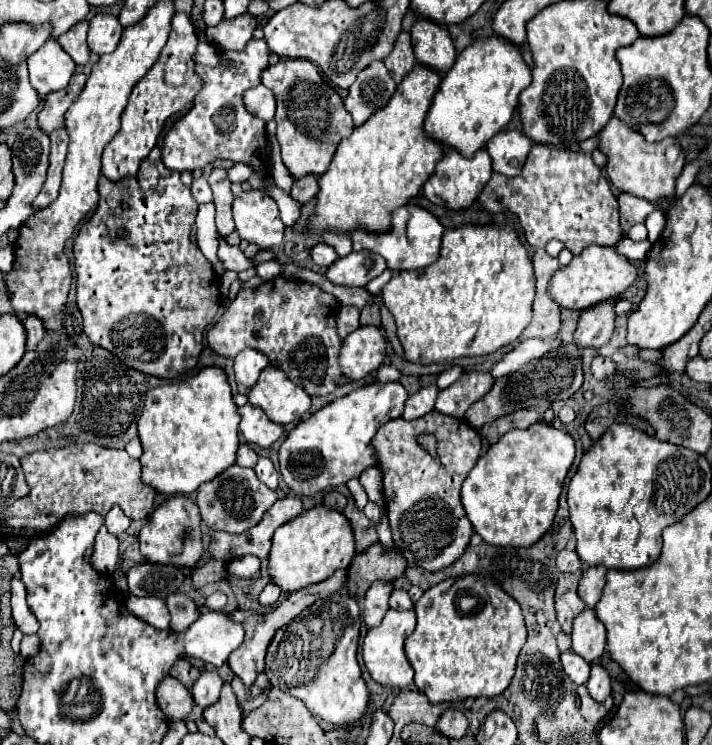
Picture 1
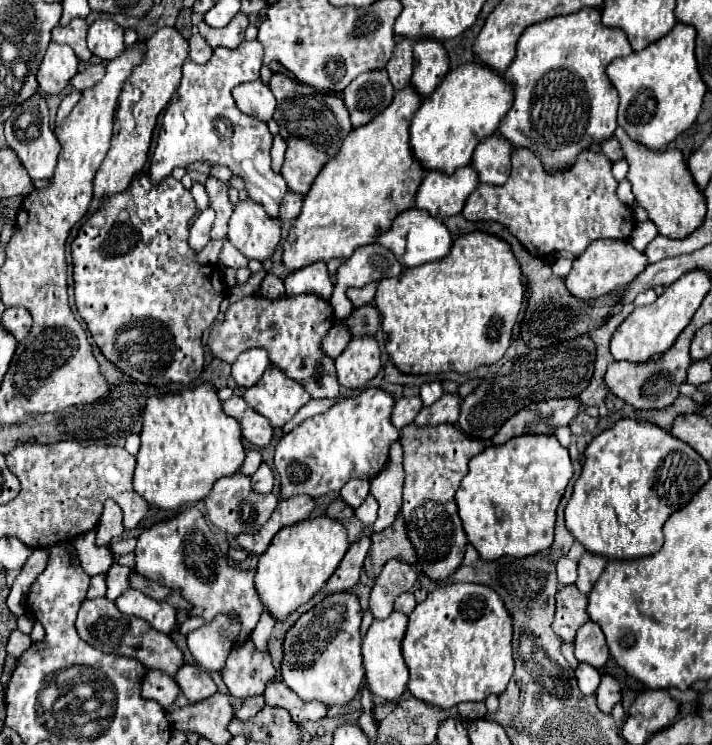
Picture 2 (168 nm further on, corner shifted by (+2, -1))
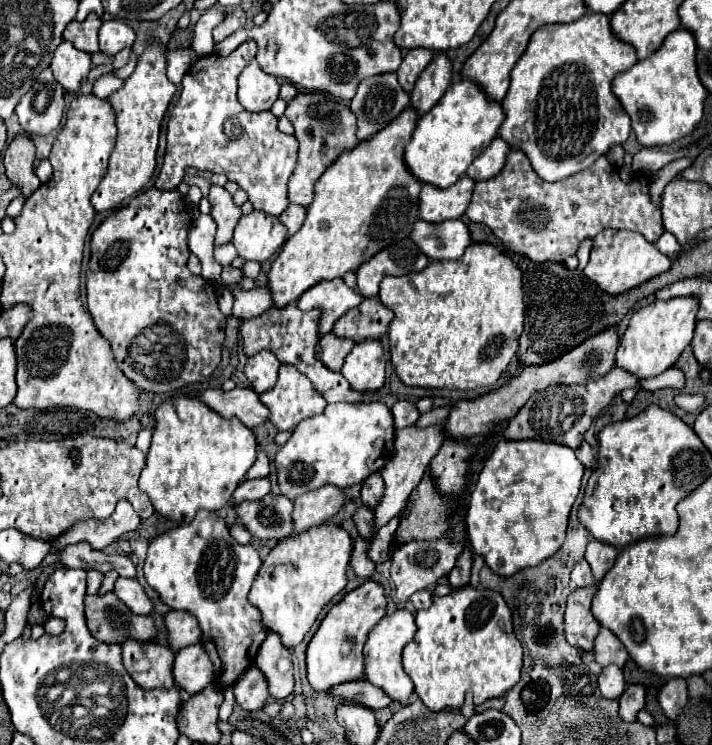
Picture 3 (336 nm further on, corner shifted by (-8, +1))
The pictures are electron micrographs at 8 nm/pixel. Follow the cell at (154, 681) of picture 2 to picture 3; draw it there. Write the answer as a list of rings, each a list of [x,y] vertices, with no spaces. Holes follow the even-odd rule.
[[[125,642],[123,664],[131,678],[145,690],[177,688],[173,678],[175,652],[157,642]]]

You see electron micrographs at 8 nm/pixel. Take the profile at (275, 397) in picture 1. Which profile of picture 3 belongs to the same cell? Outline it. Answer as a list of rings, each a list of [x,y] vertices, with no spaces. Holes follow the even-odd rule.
[[[281,364],[277,384],[259,394],[261,402],[271,412],[271,424],[279,430],[293,430],[297,422],[321,414],[327,402],[319,396],[321,394],[311,386],[309,378],[289,364]]]

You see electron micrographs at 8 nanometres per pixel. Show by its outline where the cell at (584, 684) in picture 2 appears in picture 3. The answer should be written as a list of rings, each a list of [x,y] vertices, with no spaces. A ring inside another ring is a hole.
[[[605,666],[601,670],[601,674],[597,676],[597,684],[599,684],[599,690],[605,698],[617,700],[625,690],[625,680],[623,680],[621,668],[619,666]]]

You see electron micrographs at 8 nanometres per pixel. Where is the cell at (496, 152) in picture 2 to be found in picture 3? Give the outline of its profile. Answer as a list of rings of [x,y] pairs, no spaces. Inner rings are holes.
[[[497,136],[485,148],[485,152],[473,160],[473,164],[467,168],[467,176],[471,176],[475,182],[495,178],[503,170],[509,150],[511,150],[511,146],[503,138]]]

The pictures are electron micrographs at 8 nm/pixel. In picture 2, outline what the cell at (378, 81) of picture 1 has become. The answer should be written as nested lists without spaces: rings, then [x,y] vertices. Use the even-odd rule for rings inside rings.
[[[373,70],[357,76],[345,90],[343,100],[351,116],[353,128],[365,126],[381,114],[393,100],[395,90],[385,70]]]

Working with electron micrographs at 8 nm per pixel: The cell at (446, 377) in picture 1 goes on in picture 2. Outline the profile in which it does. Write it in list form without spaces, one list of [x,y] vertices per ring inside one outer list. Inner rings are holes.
[[[429,382],[429,384],[423,384],[421,386],[421,392],[419,392],[419,398],[423,402],[423,406],[431,406],[433,402],[437,402],[441,398],[443,390],[441,390],[441,382]]]

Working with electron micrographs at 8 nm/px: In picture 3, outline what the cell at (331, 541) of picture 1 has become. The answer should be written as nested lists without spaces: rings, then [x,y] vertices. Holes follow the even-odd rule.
[[[321,524],[279,540],[265,558],[249,592],[249,600],[259,606],[267,630],[277,632],[287,648],[293,648],[305,638],[321,608],[345,588],[351,550],[353,540],[341,526]]]

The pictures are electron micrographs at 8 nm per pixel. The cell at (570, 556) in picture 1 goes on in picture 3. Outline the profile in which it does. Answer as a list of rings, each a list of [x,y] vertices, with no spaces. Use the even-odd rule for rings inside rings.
[[[579,560],[575,566],[573,566],[573,572],[571,572],[571,582],[573,586],[593,586],[595,584],[595,578],[591,574],[591,568],[587,566],[585,560]]]

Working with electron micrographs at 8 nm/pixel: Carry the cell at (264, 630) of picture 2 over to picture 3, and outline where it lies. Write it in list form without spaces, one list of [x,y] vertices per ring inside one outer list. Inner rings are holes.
[[[267,632],[265,642],[261,644],[255,664],[263,670],[269,682],[269,694],[277,700],[285,700],[295,686],[291,650],[281,642],[277,632]]]

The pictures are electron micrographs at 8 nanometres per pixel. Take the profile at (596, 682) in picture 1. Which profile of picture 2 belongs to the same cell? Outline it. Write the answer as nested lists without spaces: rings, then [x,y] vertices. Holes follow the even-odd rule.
[[[605,674],[599,684],[599,690],[597,690],[597,706],[601,708],[601,712],[611,714],[613,706],[619,702],[621,702],[621,686],[615,678]]]

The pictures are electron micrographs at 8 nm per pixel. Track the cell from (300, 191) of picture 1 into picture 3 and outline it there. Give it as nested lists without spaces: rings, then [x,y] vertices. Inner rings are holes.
[[[289,204],[287,210],[279,216],[279,220],[289,230],[289,234],[295,234],[305,220],[305,208],[299,204]]]

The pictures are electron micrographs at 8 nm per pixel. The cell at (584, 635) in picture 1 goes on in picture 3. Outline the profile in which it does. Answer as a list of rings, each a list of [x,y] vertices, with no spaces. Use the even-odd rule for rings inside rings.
[[[601,628],[597,638],[595,638],[595,646],[593,646],[593,652],[595,652],[595,660],[597,664],[601,666],[609,666],[609,664],[615,664],[615,666],[623,666],[627,662],[627,650],[625,646],[617,640],[617,636],[607,630],[607,628]]]

